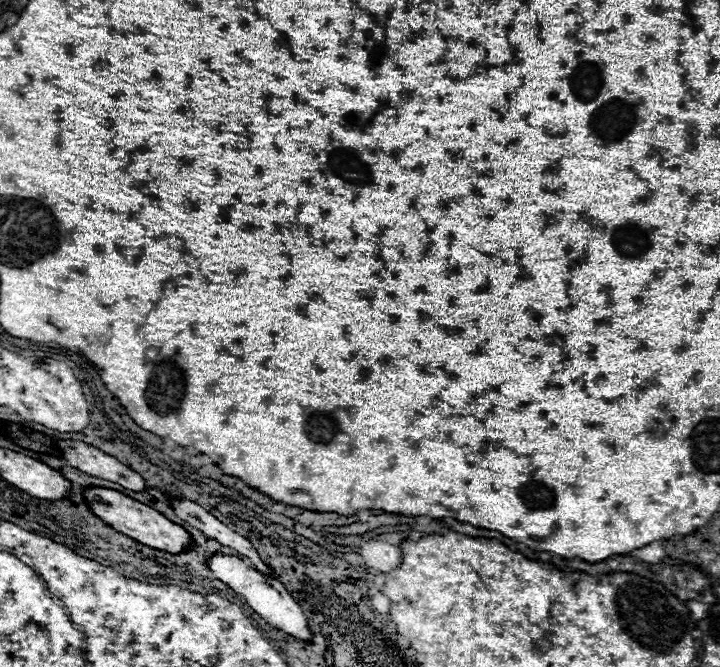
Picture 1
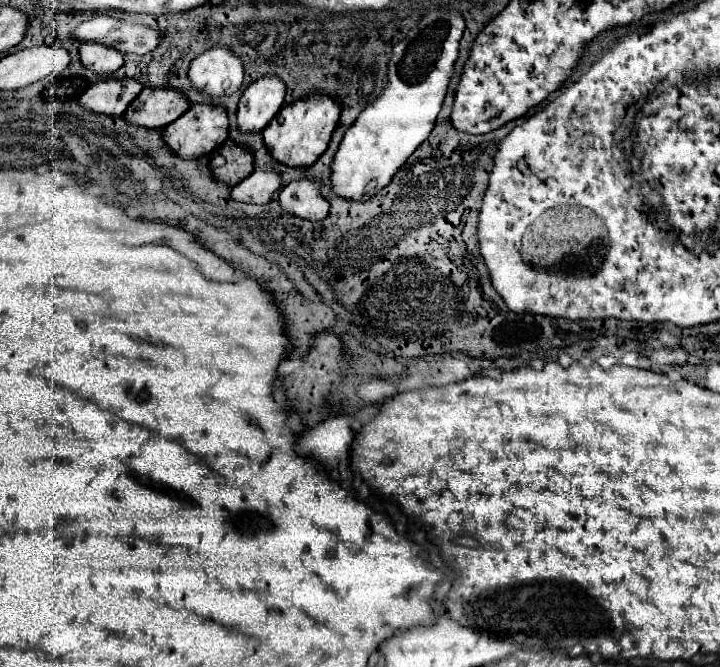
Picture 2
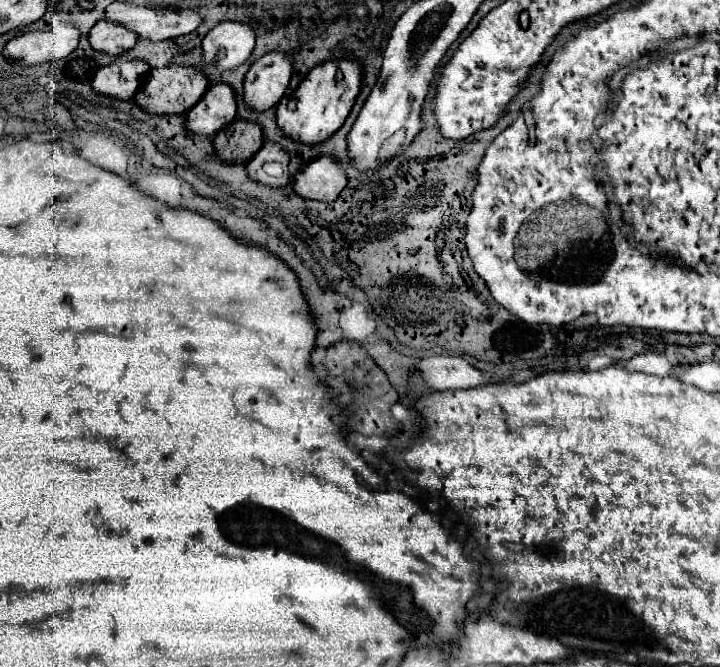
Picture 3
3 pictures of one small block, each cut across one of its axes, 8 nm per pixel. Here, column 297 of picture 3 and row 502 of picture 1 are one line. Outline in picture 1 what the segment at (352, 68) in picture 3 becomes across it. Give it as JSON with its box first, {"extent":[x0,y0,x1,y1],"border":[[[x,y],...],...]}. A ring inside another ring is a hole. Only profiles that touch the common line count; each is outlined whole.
{"extent":[84,486,192,554],"border":[[[92,486],[92,488],[84,490],[84,496],[86,496],[92,512],[98,518],[102,518],[114,530],[130,536],[132,540],[136,540],[144,546],[150,546],[150,548],[156,548],[156,550],[162,550],[162,552],[168,552],[168,554],[180,554],[180,552],[186,552],[192,546],[192,536],[182,526],[170,522],[160,512],[156,512],[154,508],[150,508],[150,506],[146,506],[146,504],[134,500],[134,498],[128,498],[128,496],[124,496],[116,490],[98,488],[98,486]]]}

